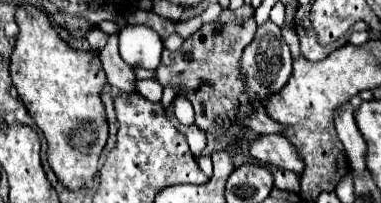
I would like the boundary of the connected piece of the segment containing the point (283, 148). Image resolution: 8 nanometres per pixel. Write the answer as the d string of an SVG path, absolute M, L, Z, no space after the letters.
M262 135L250 143L250 155L258 161L288 169L294 173L304 171L304 163L298 157L294 145L284 135Z

